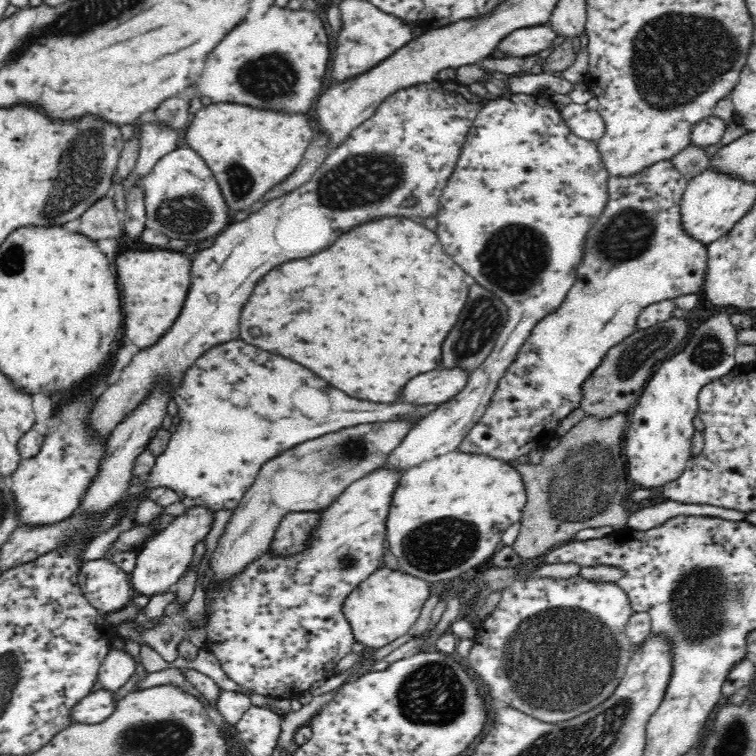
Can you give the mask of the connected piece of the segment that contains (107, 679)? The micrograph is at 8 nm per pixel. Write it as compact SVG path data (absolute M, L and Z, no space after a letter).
M111 648L99 668L97 681L116 692L136 672L136 659L125 648Z

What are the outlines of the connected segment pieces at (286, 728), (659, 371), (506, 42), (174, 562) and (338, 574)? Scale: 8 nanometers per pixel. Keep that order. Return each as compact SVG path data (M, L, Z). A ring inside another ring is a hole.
M336 689L321 697L313 697L308 704L302 705L298 711L290 711L284 715L282 722L280 722L280 738L278 738L277 745L284 750L291 749L293 747L293 734L298 728L306 725L306 722L311 720L313 716L316 716L322 704L330 702L334 696L336 696Z
M719 310L719 313L710 316L706 322L693 330L690 340L687 340L680 353L656 367L655 373L637 400L637 405L631 409L622 450L625 452L629 481L635 488L657 489L667 486L672 480L678 480L684 474L687 462L692 456L690 448L692 448L692 436L695 431L692 423L698 413L698 394L706 384L729 374L737 366L736 332L739 330L730 323L730 314L727 311Z
M542 24L528 28L519 28L498 44L502 52L507 52L512 57L527 57L538 55L546 49L551 51L556 48L554 40L559 36L549 25Z
M190 507L183 516L176 517L160 534L144 542L137 553L136 565L129 574L133 595L151 598L172 589L193 561L194 544L204 540L214 522L214 511L208 507Z
M384 465L370 472L370 474L364 476L361 480L356 480L356 483L353 483L328 508L320 510L321 519L311 536L313 539L309 544L309 549L293 557L274 557L270 553L270 550L268 550L260 558L257 558L255 563L249 564L233 581L230 581L225 586L225 589L212 593L211 601L210 597L207 597L205 606L209 610L210 622L208 622L208 627L205 628L207 632L206 648L216 656L221 664L222 670L226 672L226 676L230 680L234 680L236 684L246 688L248 691L264 697L276 696L283 699L288 698L288 700L296 699L303 692L306 692L306 690L310 691L314 682L327 678L334 671L336 664L350 653L355 643L354 633L352 633L352 627L350 627L350 624L344 617L344 613L342 613L342 604L344 604L344 600L346 600L348 594L356 586L359 586L363 580L366 580L373 572L376 572L383 564L384 546L386 544L384 541L387 540L387 518L391 509L394 493L398 490L400 480L402 480L402 476L406 474L406 471L386 468Z

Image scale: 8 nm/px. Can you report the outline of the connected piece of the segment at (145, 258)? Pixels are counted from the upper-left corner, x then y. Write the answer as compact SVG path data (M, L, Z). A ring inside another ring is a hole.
M167 247L125 251L116 258L116 270L124 308L124 335L140 349L152 348L180 316L191 285L191 259Z

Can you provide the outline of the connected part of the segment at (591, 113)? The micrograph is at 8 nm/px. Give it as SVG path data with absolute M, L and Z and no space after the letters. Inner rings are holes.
M571 103L561 110L562 118L569 130L580 139L598 141L605 133L605 122L601 114L586 105Z

